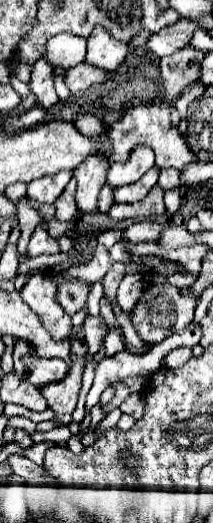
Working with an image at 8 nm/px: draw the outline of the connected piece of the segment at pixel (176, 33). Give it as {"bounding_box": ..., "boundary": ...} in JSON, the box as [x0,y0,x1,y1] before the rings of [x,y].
{"bounding_box":[145,19,197,57],"boundary":[[[179,19],[177,23],[163,27],[163,31],[151,33],[145,47],[147,47],[147,51],[151,51],[157,57],[171,55],[173,51],[187,47],[187,43],[189,43],[195,29],[197,29],[195,23],[191,23],[187,19]]]}

